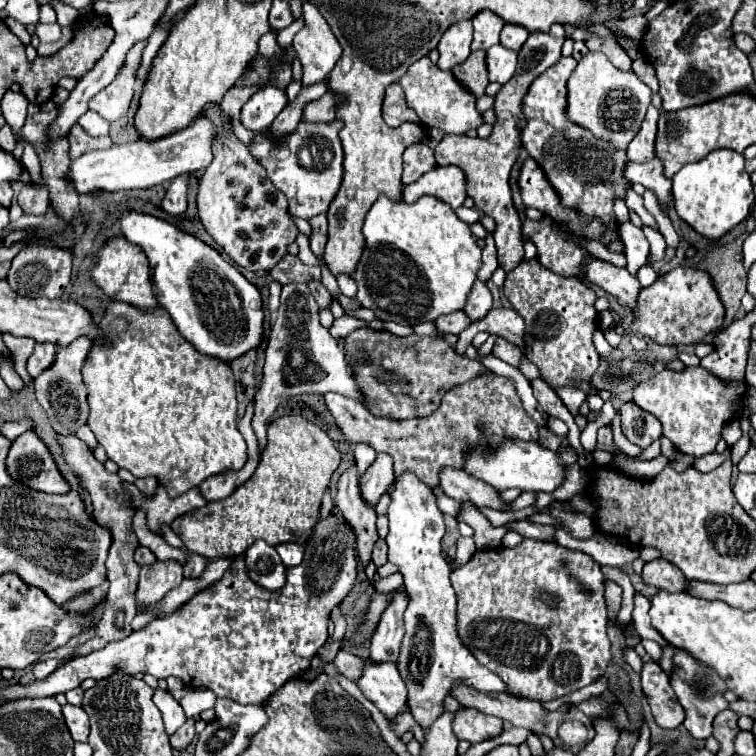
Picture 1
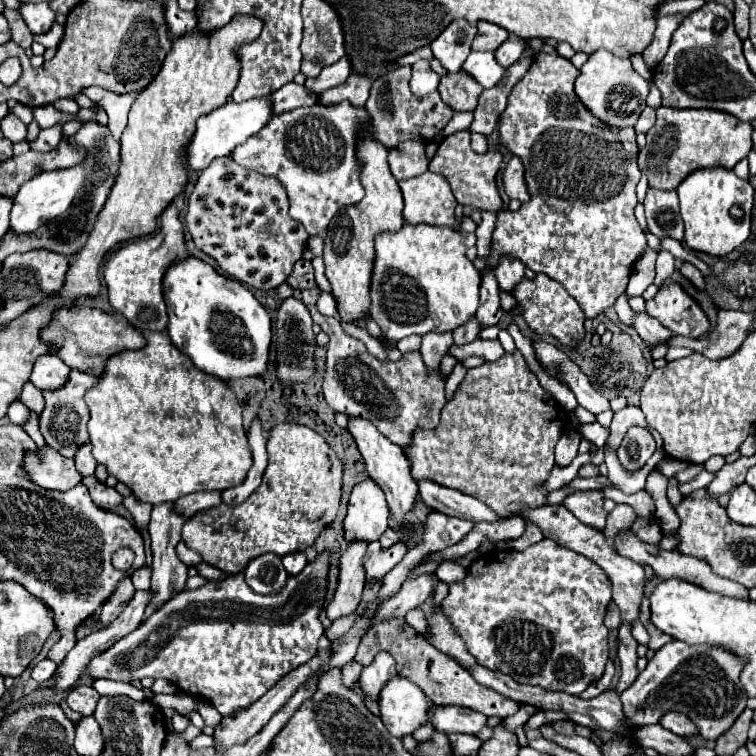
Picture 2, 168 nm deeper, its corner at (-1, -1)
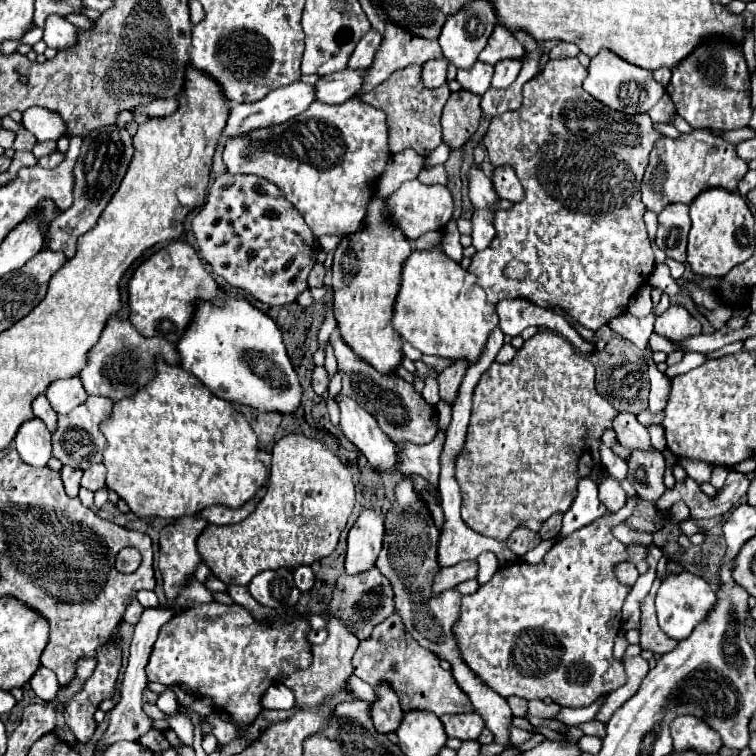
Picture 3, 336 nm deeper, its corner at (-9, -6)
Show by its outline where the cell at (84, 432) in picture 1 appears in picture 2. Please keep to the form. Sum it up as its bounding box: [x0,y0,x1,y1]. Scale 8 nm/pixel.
[75,442,97,476]

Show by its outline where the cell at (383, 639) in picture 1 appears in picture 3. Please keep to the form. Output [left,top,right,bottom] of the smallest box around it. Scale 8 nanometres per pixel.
[371,683,403,735]

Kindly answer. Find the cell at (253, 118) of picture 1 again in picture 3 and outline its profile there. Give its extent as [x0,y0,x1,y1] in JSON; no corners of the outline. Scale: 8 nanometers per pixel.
[317,71,365,103]

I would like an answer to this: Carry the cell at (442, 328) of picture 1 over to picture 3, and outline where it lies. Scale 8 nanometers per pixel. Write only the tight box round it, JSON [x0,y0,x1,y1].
[415,361,439,407]

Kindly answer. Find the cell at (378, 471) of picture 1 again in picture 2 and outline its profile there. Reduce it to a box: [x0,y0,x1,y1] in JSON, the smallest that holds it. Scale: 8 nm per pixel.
[343,478,389,542]

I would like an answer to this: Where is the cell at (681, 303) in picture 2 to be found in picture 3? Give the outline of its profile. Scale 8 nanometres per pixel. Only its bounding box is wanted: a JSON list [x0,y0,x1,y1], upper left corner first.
[655,305,701,343]

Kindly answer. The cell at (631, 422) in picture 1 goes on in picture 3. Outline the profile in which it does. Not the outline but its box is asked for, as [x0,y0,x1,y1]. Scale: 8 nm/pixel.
[627,451,665,503]

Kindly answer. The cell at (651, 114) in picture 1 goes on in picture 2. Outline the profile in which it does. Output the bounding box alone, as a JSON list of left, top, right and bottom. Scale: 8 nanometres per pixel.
[635,106,655,134]

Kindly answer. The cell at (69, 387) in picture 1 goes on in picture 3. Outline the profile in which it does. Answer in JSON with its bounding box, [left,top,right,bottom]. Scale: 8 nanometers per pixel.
[53,397,113,471]

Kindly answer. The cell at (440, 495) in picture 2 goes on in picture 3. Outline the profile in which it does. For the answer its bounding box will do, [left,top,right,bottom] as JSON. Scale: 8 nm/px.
[397,433,445,485]

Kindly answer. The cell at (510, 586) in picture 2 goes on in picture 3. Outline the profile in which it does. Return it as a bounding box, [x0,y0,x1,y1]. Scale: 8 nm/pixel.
[455,495,639,707]

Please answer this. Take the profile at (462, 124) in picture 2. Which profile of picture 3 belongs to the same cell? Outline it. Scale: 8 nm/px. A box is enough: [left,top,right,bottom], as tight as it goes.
[423,143,451,169]

